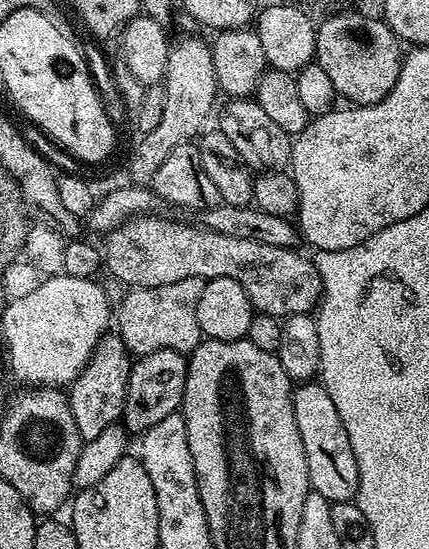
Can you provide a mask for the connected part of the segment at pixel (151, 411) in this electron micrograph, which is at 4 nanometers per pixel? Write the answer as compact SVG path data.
M154 350L152 354L141 356L133 363L130 378L126 382L122 413L122 423L129 433L142 434L162 418L181 411L187 373L188 356L174 350Z

